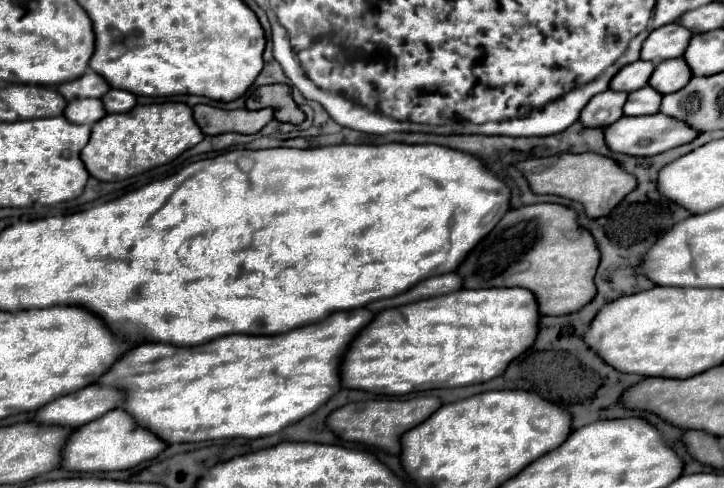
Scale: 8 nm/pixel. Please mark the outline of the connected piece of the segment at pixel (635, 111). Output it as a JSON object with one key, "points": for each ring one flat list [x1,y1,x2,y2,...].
{"points":[[644,86,636,92,628,94,628,102,624,104,624,116,646,116,660,112,662,94,650,86]]}

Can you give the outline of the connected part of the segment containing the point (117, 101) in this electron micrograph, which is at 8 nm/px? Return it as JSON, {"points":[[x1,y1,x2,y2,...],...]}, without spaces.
{"points":[[112,88,102,96,102,104,106,112,128,112,136,104,136,96,132,92,122,92,118,88]]}

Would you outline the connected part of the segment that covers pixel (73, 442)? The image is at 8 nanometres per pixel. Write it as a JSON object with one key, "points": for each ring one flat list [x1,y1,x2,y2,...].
{"points":[[122,408,114,412,106,412,106,416,92,420,72,432,64,446,62,454,62,468,66,470,80,470,80,472,94,472,94,470,126,470,134,468,140,462,154,460,162,450,166,450,166,442,158,440,152,432,138,426,136,420]]}

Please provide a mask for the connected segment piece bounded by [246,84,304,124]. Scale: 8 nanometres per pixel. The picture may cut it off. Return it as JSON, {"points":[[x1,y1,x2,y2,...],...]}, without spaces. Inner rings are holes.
{"points":[[270,84,258,86,246,100,246,106,270,106,276,116,282,116,282,122,300,124,304,120,304,112,292,100,292,88,288,84]]}

